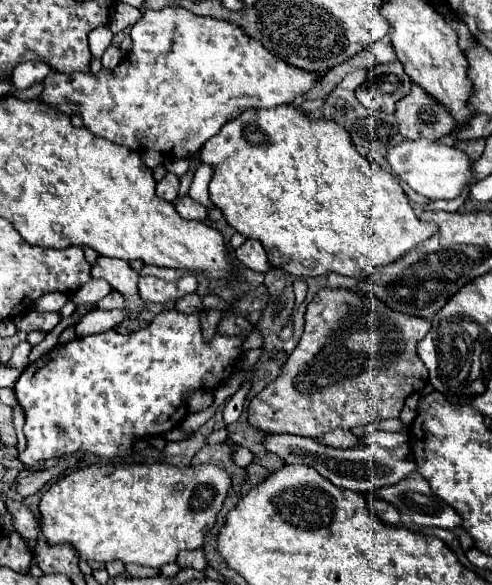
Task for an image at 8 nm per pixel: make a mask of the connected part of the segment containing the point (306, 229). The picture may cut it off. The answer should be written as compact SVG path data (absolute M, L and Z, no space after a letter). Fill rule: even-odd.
M288 104L270 108L270 110L264 110L264 108L262 110L246 110L238 118L226 122L220 128L220 132L214 134L202 146L202 162L208 162L208 164L214 166L214 176L210 180L210 200L222 210L226 222L232 228L236 228L240 234L244 234L248 238L258 238L266 248L270 264L274 268L282 268L282 270L286 270L288 274L294 274L294 276L308 278L308 276L322 276L322 274L336 272L336 274L342 274L342 276L348 276L348 278L362 280L362 278L366 278L366 272L378 270L382 266L388 266L388 264L400 260L408 250L412 250L420 242L432 238L432 234L436 234L436 230L438 230L436 224L432 224L432 222L426 224L426 222L418 220L418 216L414 214L414 210L410 206L408 196L404 194L404 190L396 182L396 178L392 174L384 172L382 168L370 164L360 152L356 152L348 132L340 124L336 124L332 120L326 120L326 118L310 120L302 110L296 110Z

